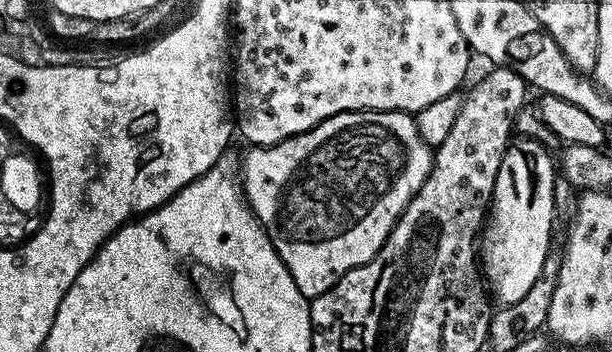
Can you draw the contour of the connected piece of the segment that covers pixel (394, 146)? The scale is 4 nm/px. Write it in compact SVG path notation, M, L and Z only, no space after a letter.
M349 110L316 124L308 132L293 134L291 138L283 142L277 142L271 146L250 146L247 154L241 155L240 181L246 202L250 205L252 213L257 216L258 223L266 229L268 240L272 240L280 260L284 260L288 272L292 272L292 280L296 280L296 288L300 288L300 292L307 300L319 298L324 292L328 292L328 288L335 286L352 268L362 266L370 262L372 256L376 256L376 252L392 232L396 220L416 196L416 192L424 184L426 177L430 175L432 147L420 136L414 120L415 115L407 114L404 110Z

